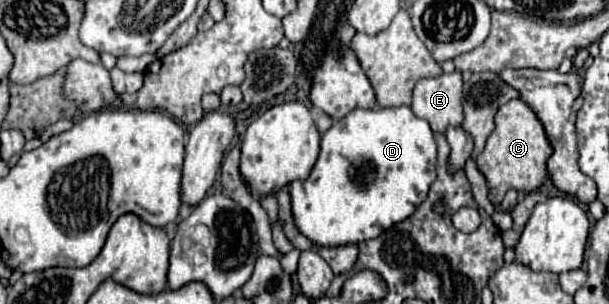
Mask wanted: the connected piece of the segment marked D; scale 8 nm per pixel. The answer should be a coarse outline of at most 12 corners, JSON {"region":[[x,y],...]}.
{"region":[[409,106],[355,108],[291,182],[323,246],[377,238],[427,198],[437,148]]}

